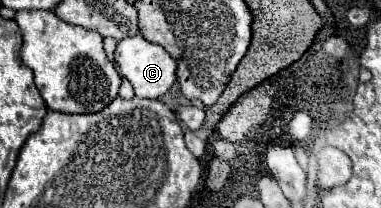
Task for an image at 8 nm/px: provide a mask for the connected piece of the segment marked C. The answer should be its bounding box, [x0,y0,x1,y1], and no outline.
[115,34,177,100]

